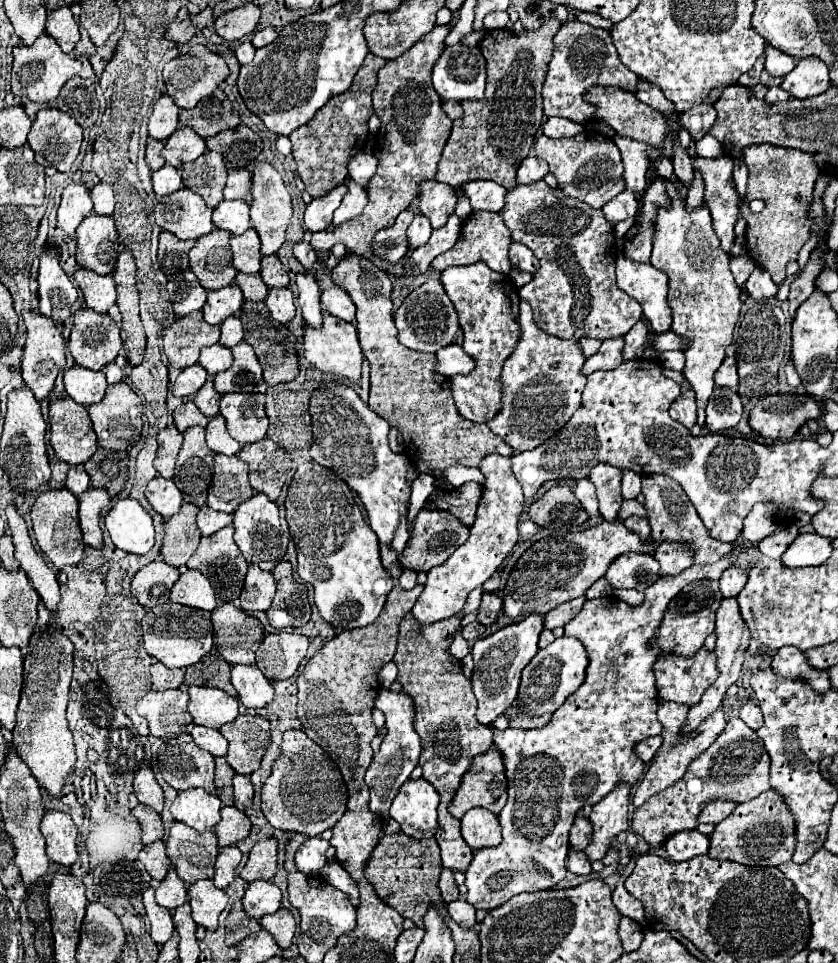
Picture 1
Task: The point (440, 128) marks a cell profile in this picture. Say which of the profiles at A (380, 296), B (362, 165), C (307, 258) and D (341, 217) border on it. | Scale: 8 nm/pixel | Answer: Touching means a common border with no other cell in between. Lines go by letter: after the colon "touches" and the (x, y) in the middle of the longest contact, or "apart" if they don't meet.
A: touches (359, 255)
B: touches (375, 169)
C: touches (310, 244)
D: touches (360, 212)

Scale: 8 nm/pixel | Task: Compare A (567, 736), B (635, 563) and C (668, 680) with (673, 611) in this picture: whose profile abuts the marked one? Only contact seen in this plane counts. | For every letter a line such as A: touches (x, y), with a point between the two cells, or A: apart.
A: touches (667, 607)
B: apart
C: touches (680, 655)

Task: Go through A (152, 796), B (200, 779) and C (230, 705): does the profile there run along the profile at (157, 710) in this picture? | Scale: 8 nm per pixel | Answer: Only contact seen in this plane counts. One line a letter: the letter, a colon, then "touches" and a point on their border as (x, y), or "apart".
A: apart
B: touches (176, 736)
C: touches (187, 705)

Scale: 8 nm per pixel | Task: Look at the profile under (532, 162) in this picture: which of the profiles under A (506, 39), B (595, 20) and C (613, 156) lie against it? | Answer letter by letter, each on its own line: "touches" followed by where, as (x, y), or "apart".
A: touches (517, 169)
B: apart
C: touches (544, 160)

